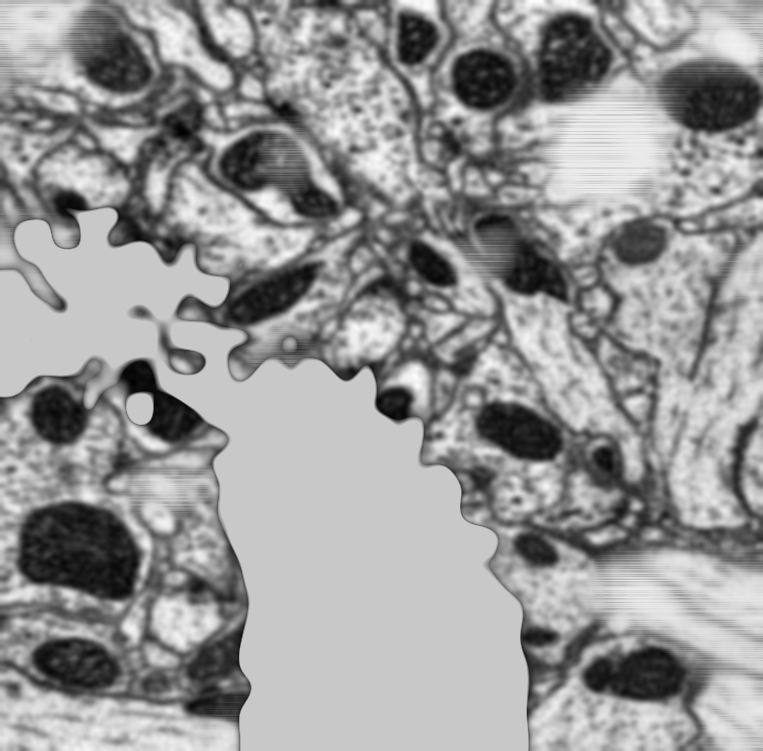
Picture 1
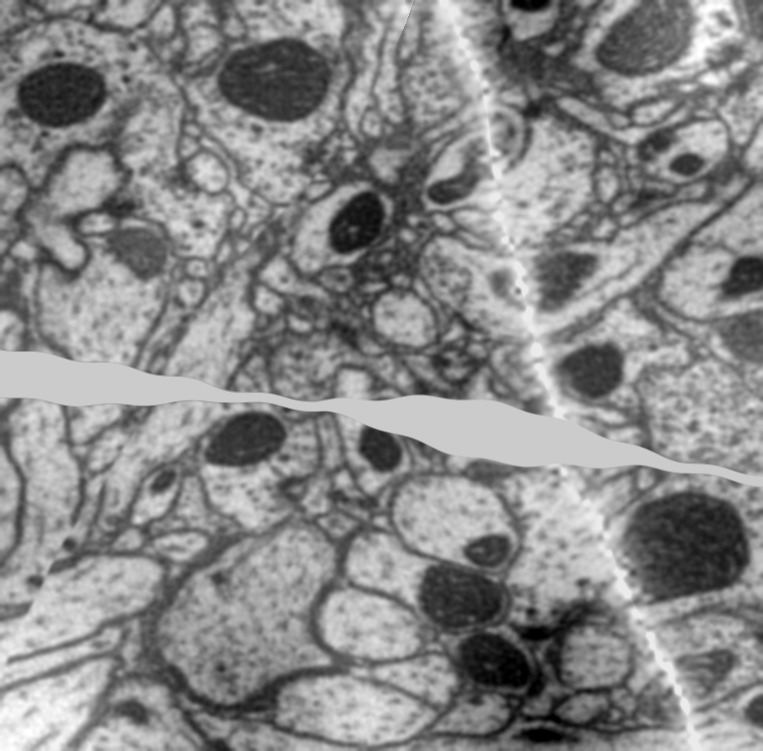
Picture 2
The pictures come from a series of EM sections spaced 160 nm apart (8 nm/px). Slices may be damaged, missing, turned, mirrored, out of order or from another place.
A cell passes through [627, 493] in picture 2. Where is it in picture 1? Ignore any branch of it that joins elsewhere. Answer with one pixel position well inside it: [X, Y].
[158, 517]

